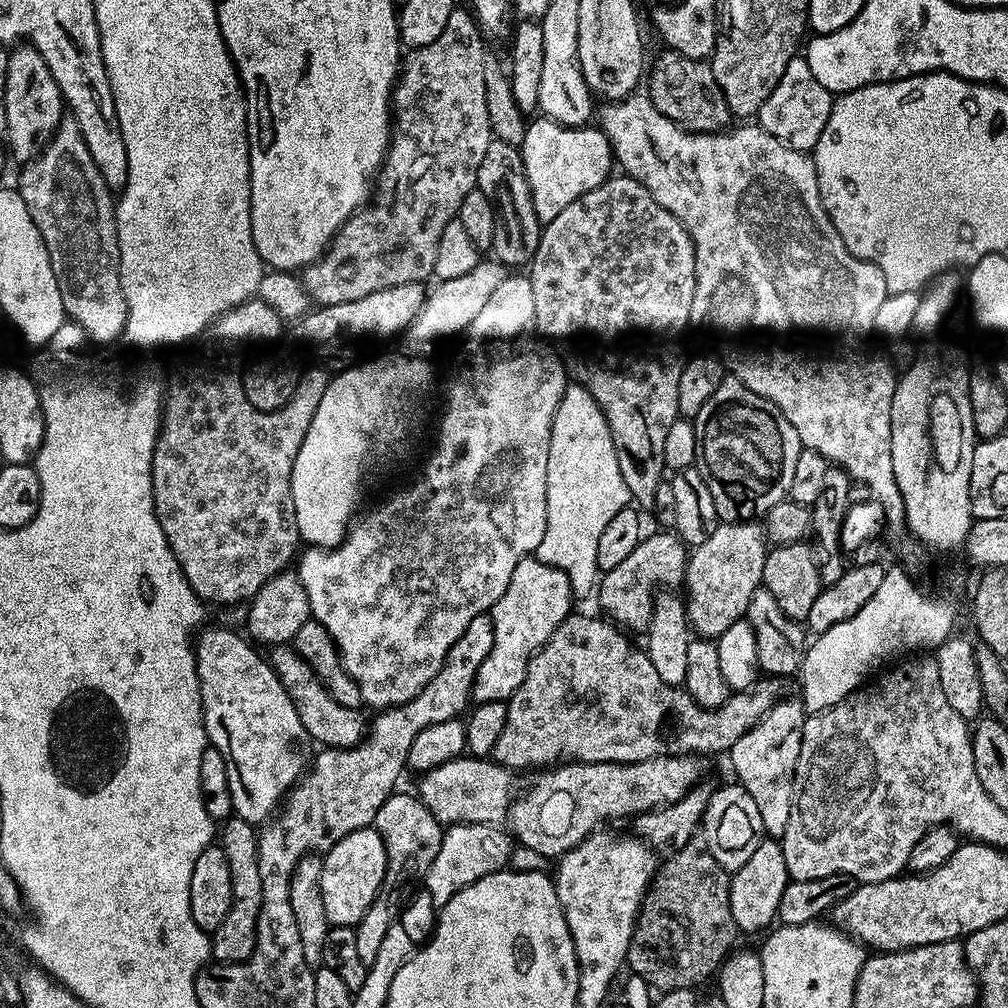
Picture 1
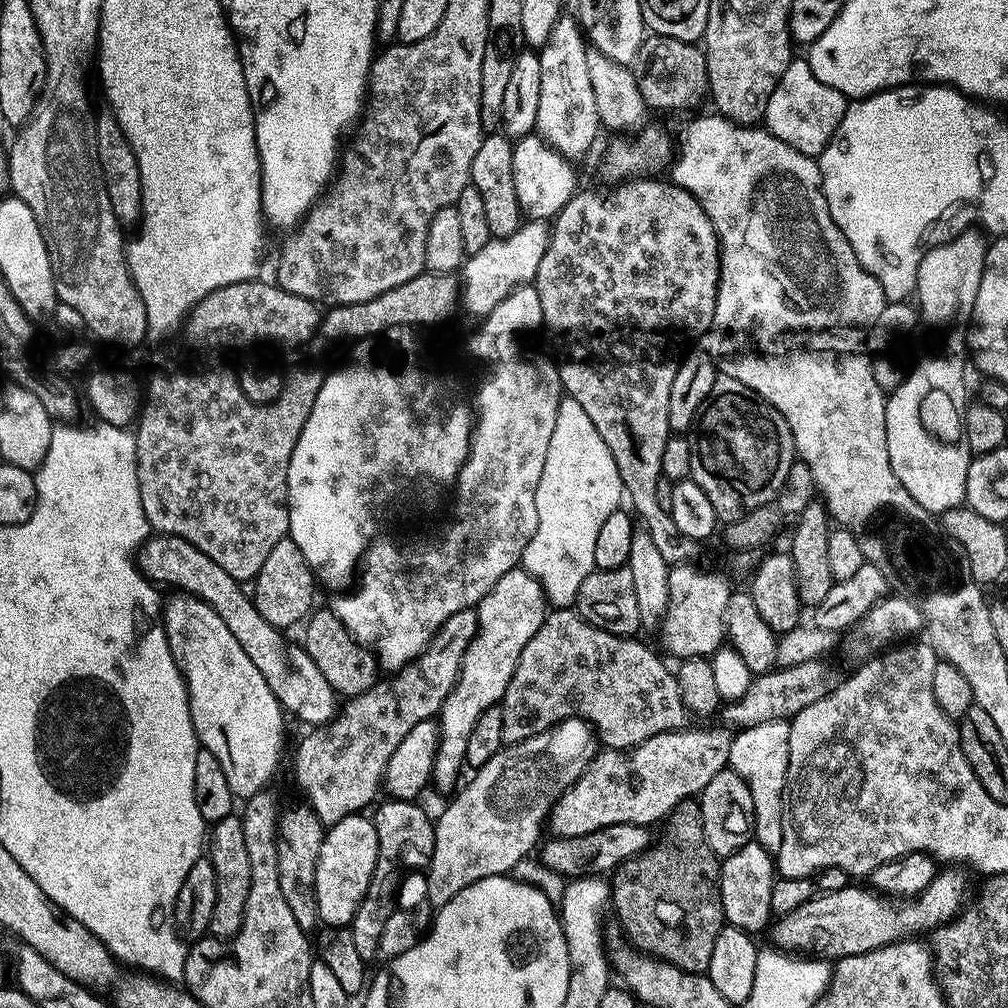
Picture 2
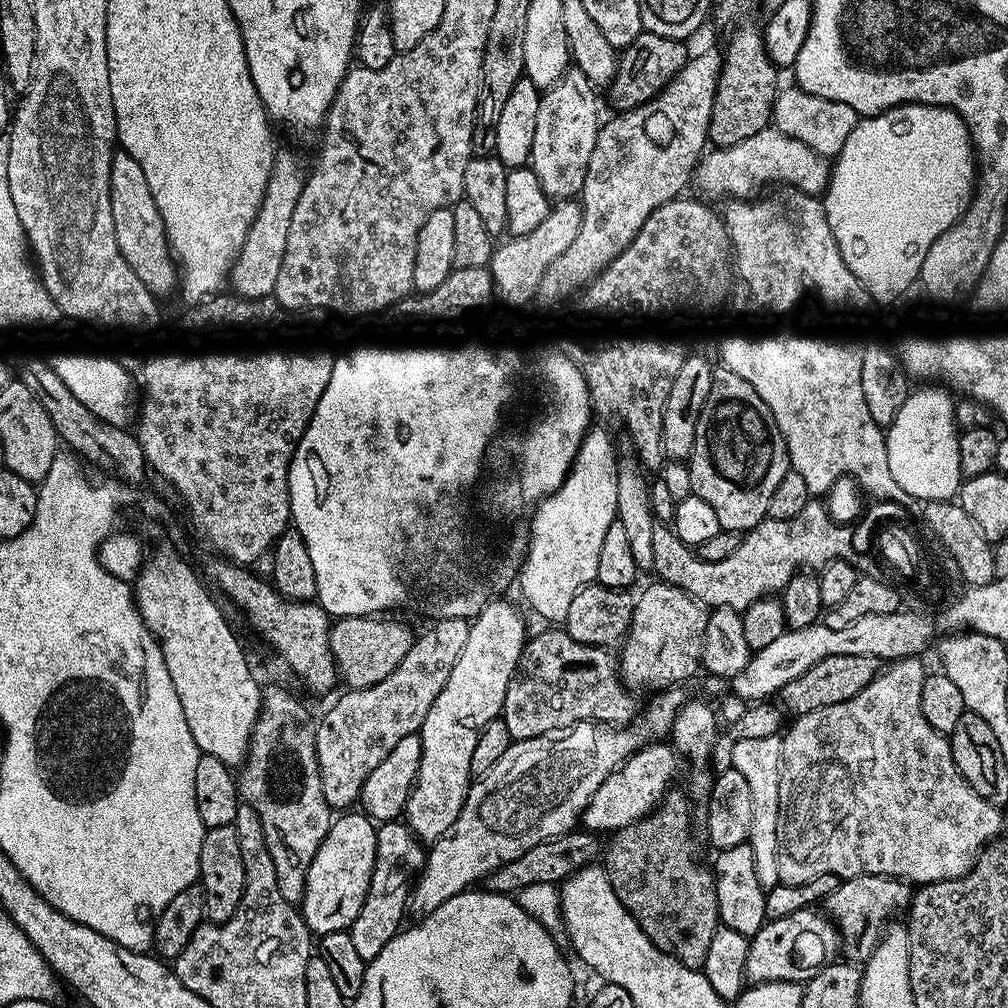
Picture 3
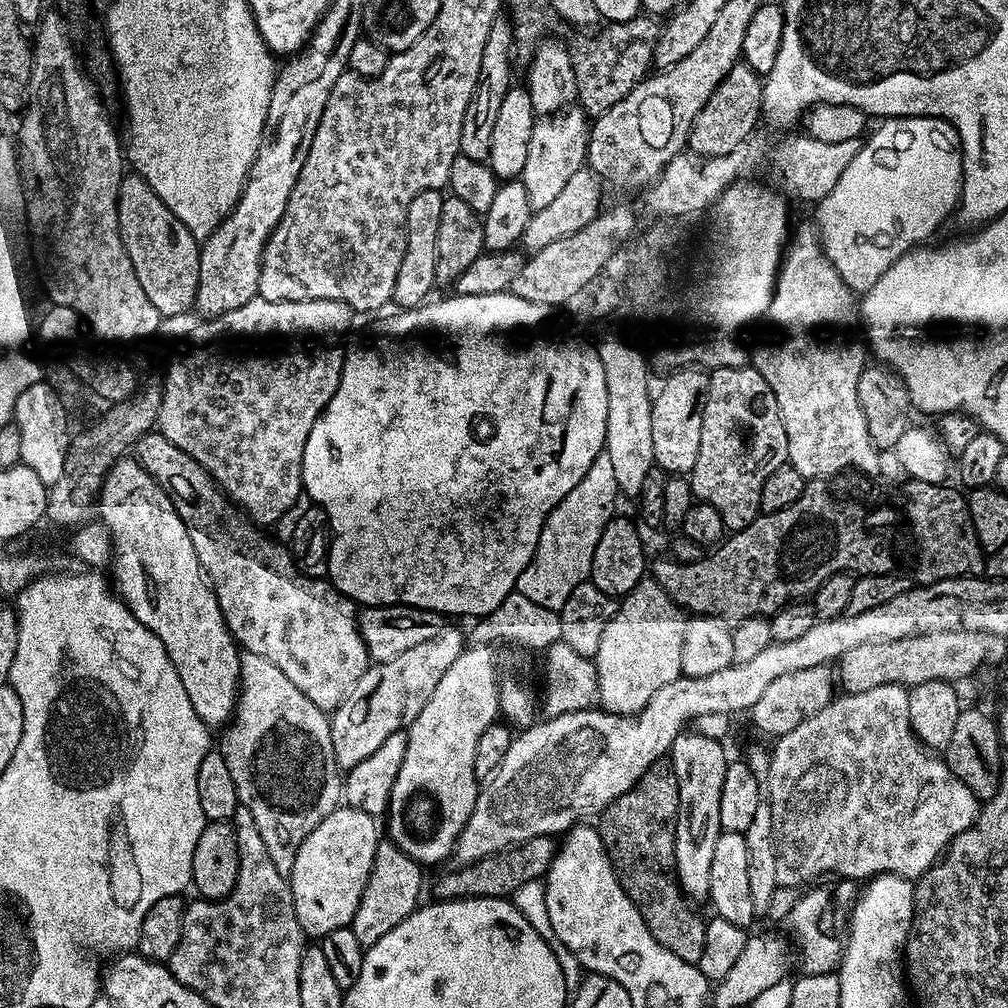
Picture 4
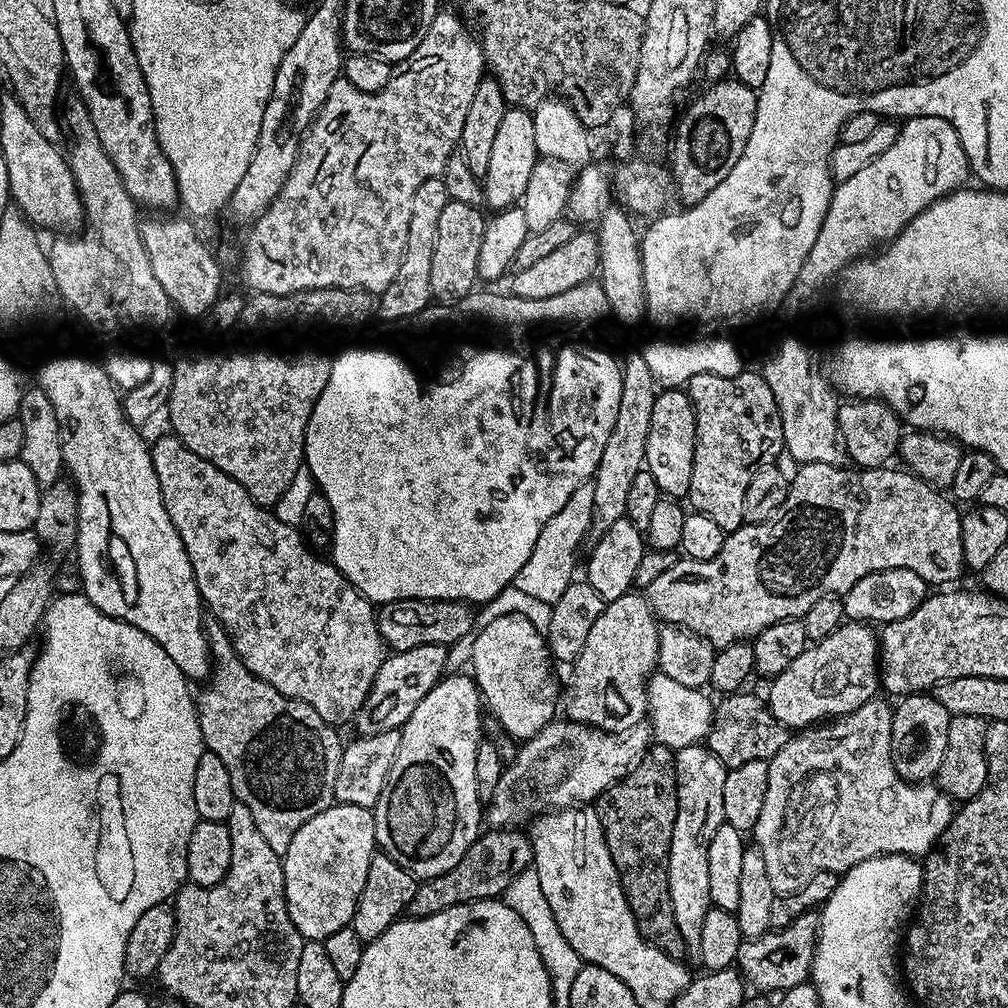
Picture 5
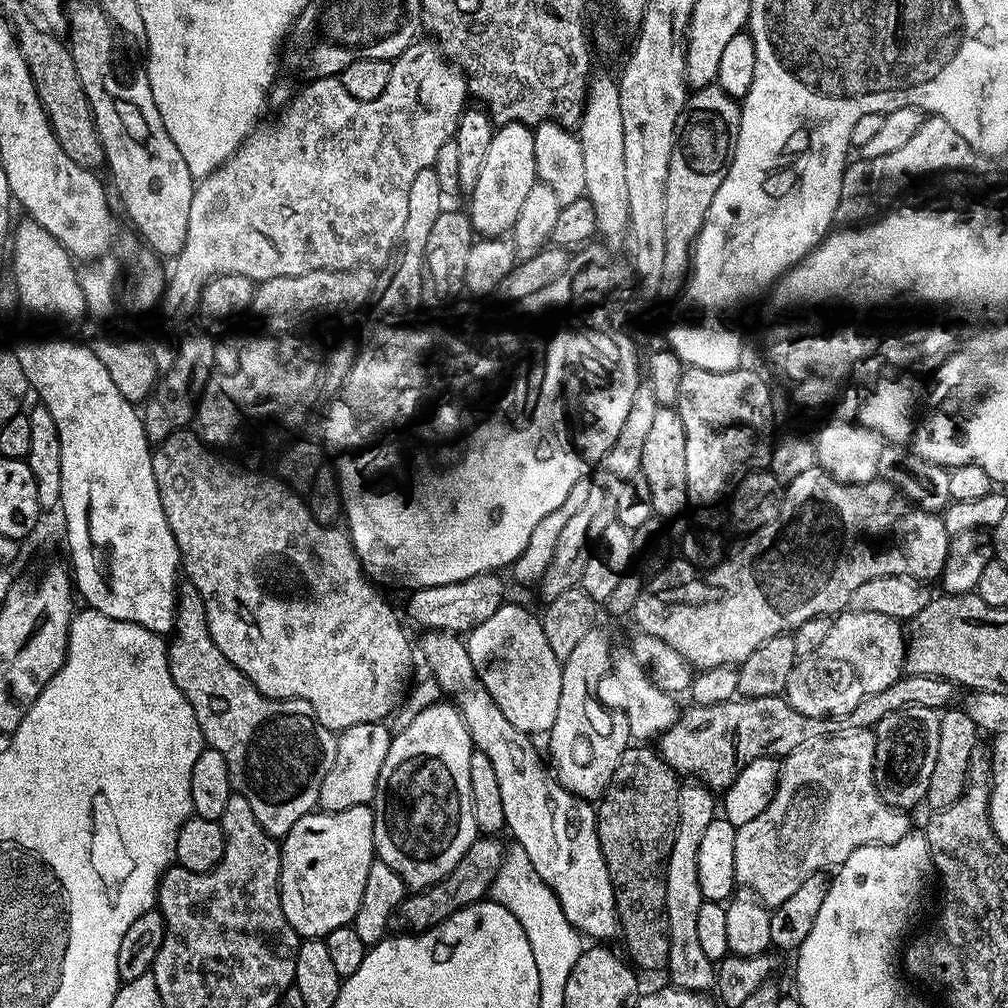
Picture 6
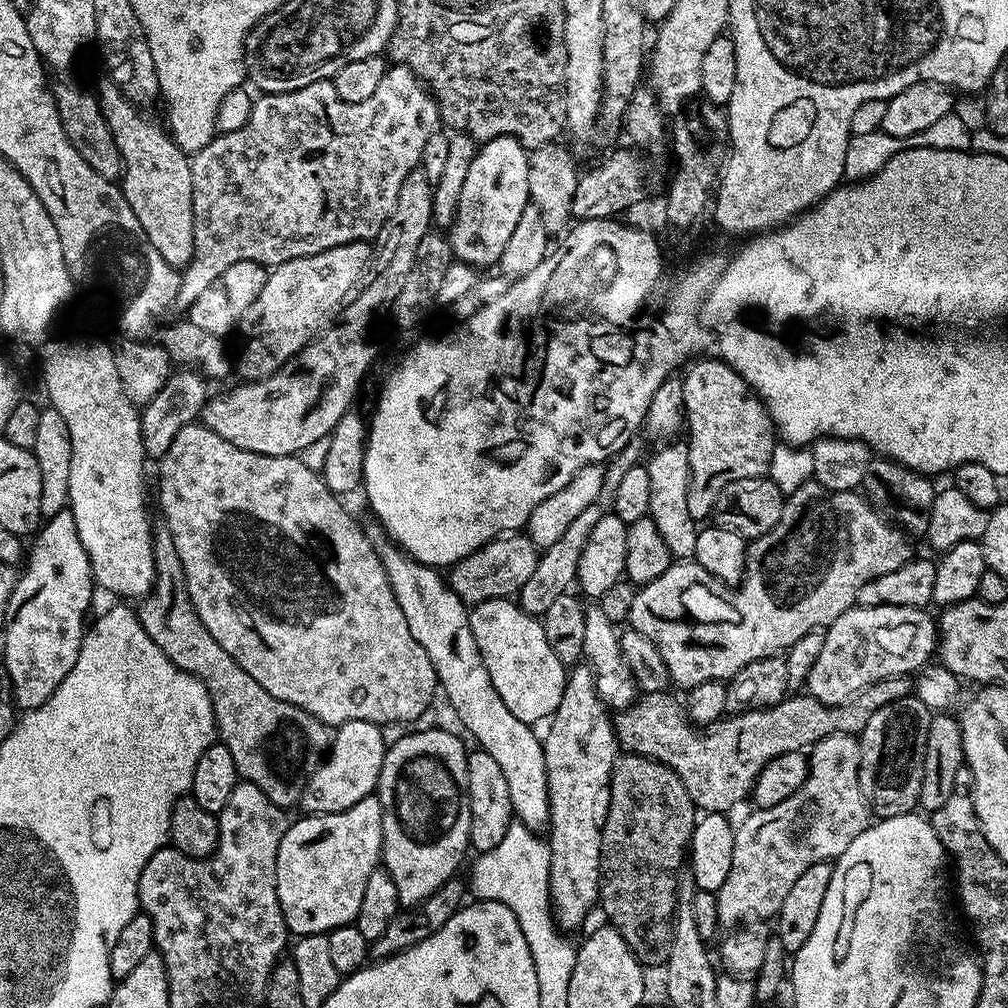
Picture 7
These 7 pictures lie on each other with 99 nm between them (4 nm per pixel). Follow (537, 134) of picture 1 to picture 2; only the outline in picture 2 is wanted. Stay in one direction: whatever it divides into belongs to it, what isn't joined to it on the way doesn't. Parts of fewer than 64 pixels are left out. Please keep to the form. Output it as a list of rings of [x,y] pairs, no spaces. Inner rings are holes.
[[[539,135],[519,137],[513,143],[514,194],[518,194],[520,211],[537,222],[548,222],[564,209],[566,202],[578,191],[573,161],[556,152]]]

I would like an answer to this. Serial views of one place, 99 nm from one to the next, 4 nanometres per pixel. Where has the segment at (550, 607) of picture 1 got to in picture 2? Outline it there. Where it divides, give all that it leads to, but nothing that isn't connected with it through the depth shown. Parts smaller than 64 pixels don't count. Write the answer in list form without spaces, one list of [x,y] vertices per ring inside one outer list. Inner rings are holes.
[[[520,566],[502,574],[502,578],[498,578],[498,582],[494,582],[491,590],[480,600],[476,608],[476,636],[466,650],[456,685],[440,707],[440,741],[432,771],[432,784],[435,787],[440,787],[444,792],[449,791],[448,793],[457,787],[456,779],[459,778],[460,771],[465,771],[466,768],[466,738],[470,730],[474,730],[474,722],[478,722],[486,709],[503,700],[506,686],[510,686],[510,678],[518,666],[518,658],[522,650],[526,650],[526,642],[530,642],[530,638],[538,634],[549,611],[550,604],[543,586],[535,576]]]

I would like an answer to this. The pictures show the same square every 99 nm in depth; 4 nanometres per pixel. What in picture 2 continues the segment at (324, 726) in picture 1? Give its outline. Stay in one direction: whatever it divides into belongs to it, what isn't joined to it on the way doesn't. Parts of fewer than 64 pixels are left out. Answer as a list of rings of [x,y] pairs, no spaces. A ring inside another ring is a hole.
[[[155,533],[141,545],[136,560],[140,571],[153,583],[176,584],[185,593],[194,593],[214,609],[222,622],[226,622],[231,634],[237,638],[254,666],[262,671],[267,685],[287,713],[293,713],[311,727],[319,727],[333,719],[338,708],[338,694],[326,681],[318,664],[306,654],[301,643],[288,640],[281,629],[270,624],[258,612],[241,581],[234,579],[232,574],[222,569],[208,554],[204,554],[181,536]]]

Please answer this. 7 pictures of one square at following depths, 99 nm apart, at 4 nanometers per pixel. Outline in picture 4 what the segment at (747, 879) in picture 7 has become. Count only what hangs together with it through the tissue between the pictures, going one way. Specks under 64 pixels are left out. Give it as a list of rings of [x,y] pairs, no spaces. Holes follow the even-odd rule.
[[[887,684],[874,686],[874,690],[865,692],[837,695],[832,703],[818,710],[818,714],[806,717],[802,723],[794,726],[794,730],[790,730],[790,734],[779,737],[773,744],[776,745],[771,745],[766,773],[766,802],[770,806],[772,815],[774,846],[778,862],[778,885],[780,886],[804,886],[820,878],[815,878],[815,876],[820,876],[823,872],[833,872],[833,877],[851,878],[857,882],[865,878],[882,876],[886,872],[895,876],[919,878],[944,855],[952,840],[958,834],[965,832],[967,828],[971,828],[972,823],[976,821],[978,811],[976,795],[952,774],[948,765],[935,751],[925,748],[923,742],[914,734],[910,726],[910,702],[908,701],[908,688],[905,685]]]

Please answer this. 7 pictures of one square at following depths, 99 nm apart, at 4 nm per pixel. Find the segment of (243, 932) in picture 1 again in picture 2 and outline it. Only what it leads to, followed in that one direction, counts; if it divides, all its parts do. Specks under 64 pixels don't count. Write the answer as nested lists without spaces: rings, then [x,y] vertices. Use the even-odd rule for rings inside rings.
[[[233,814],[211,825],[206,840],[206,856],[214,866],[214,878],[218,878],[218,898],[214,898],[214,914],[210,914],[208,932],[216,938],[231,938],[239,932],[246,910],[246,898],[250,895],[250,854],[246,854],[246,838],[242,834],[240,816]]]

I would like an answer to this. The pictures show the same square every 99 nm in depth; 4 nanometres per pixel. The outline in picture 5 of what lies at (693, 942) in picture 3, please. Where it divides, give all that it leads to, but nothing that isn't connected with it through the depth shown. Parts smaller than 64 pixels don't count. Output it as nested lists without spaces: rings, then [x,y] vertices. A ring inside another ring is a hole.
[[[653,743],[644,757],[622,777],[596,797],[594,807],[610,858],[620,872],[620,885],[626,894],[626,902],[634,914],[634,922],[648,943],[667,954],[669,960],[683,961],[686,949],[678,922],[674,922],[674,906],[670,906],[670,882],[668,881],[668,855],[670,838],[674,834],[674,818],[678,814],[676,797],[676,758],[673,749]]]

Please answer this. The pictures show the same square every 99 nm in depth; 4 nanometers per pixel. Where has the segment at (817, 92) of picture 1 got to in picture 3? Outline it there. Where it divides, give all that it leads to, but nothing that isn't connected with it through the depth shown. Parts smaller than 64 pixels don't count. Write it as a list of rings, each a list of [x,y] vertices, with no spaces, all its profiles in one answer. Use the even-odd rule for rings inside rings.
[[[795,86],[781,87],[772,103],[771,123],[775,128],[782,130],[782,134],[798,138],[798,142],[806,142],[806,146],[827,158],[834,158],[842,146],[846,146],[846,138],[850,138],[850,130],[854,130],[857,119],[858,113],[846,106],[846,102],[822,98]]]

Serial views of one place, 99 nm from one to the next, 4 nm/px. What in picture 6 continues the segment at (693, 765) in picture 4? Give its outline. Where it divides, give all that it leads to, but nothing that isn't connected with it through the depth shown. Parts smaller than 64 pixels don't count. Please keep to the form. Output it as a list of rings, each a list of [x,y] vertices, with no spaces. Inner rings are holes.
[[[688,782],[681,787],[678,794],[678,826],[674,834],[674,846],[670,850],[670,858],[666,866],[666,918],[668,919],[668,933],[670,934],[670,954],[666,975],[669,976],[671,987],[690,990],[691,992],[711,993],[716,986],[716,964],[702,951],[698,943],[698,906],[705,902],[702,890],[698,886],[698,846],[706,834],[706,826],[717,819],[718,800],[714,797],[713,789],[705,788],[699,782]]]

